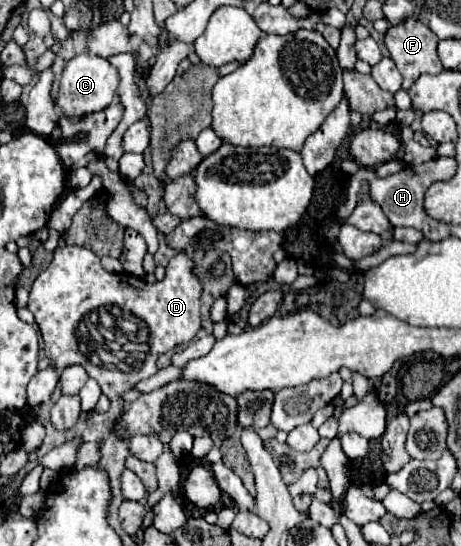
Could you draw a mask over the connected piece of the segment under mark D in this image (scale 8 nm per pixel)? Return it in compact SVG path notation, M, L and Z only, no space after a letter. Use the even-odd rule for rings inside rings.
M57 246L53 254L53 262L33 282L27 308L35 316L47 358L57 372L81 364L113 402L139 380L153 376L159 356L197 336L201 328L199 298L203 282L193 272L195 260L191 256L177 252L167 264L165 278L149 284L125 272L107 272L99 256L83 246ZM103 312L113 318L113 326L103 324Z

